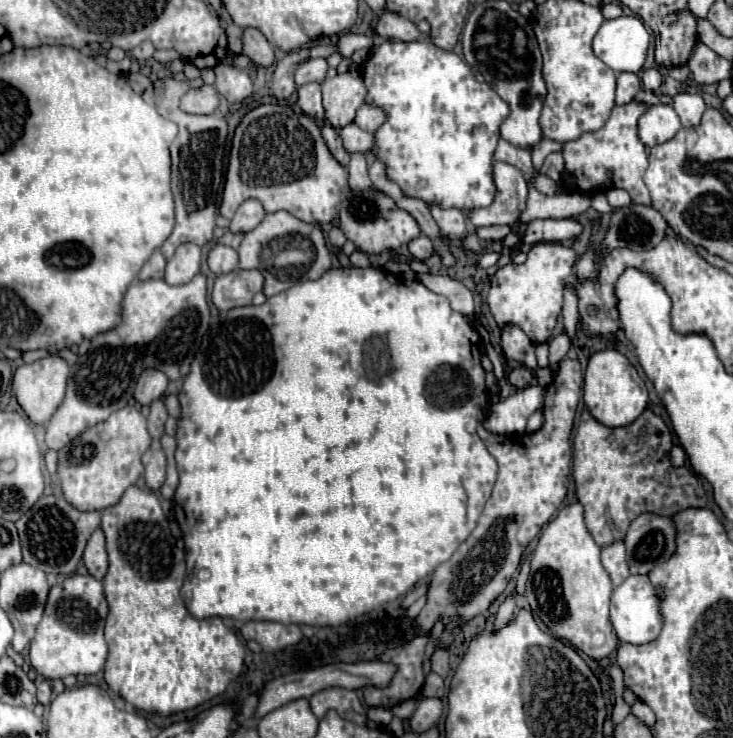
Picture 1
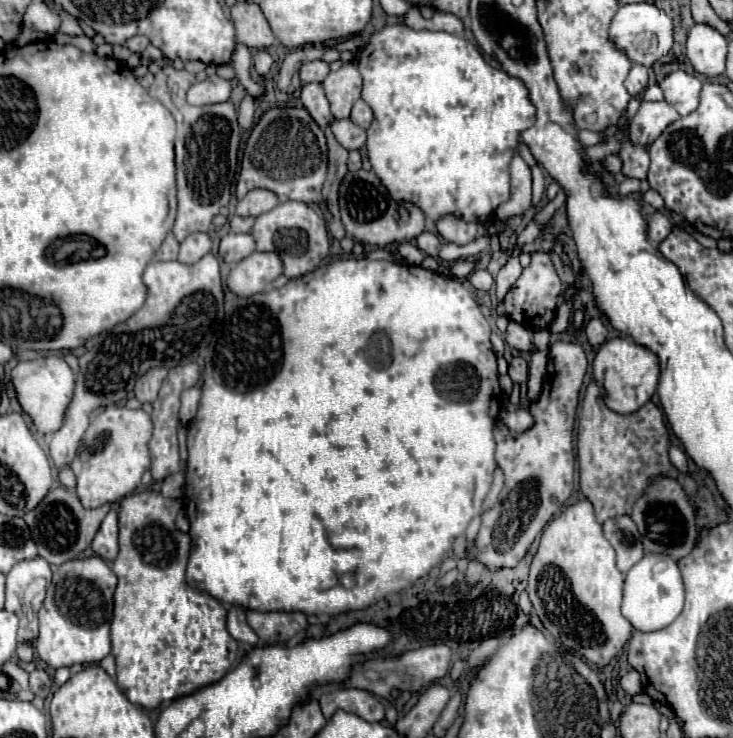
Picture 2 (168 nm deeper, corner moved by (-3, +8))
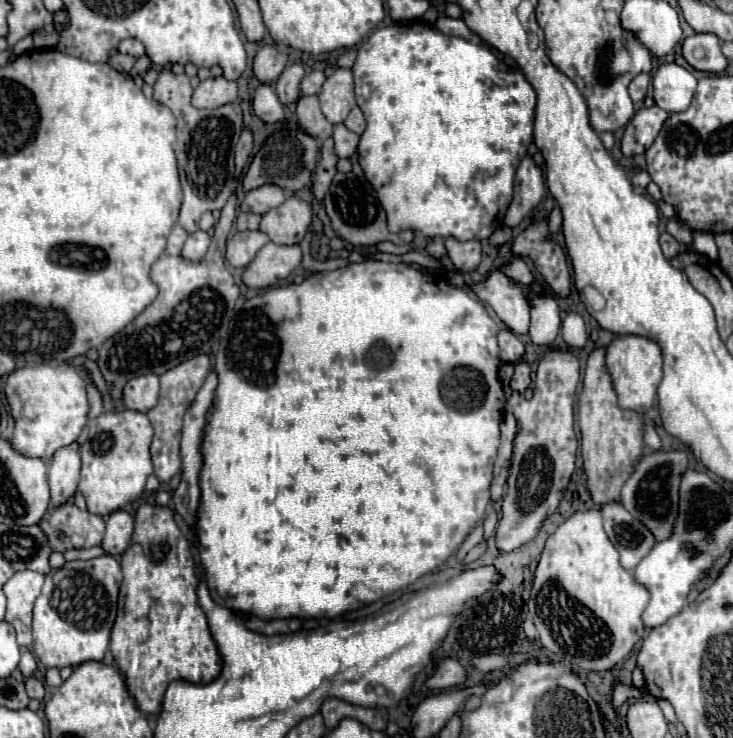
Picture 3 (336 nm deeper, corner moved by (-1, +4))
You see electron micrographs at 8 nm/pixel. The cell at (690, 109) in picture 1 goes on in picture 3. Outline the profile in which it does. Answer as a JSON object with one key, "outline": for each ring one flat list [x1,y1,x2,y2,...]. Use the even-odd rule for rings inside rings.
{"outline":[[676,63,660,65,654,79,654,101,668,113,686,111,694,91,696,91,696,77]]}

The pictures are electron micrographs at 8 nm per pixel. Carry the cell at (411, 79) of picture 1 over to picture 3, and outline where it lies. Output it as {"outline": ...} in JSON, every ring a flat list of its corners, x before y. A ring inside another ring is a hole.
{"outline":[[392,25,376,29,360,47,354,71,356,83,356,101,366,117,366,131,358,143,358,157,364,169,366,179,376,189,380,203,388,215,388,229,392,233,414,229,422,231,426,237,456,237,460,241,468,239,488,239,490,233,502,225,504,213,512,199,512,181,520,159,526,155,528,145,532,143,532,129,534,129,534,109,536,109,536,93,526,77,516,69,500,67,500,59,486,47,478,43,470,43,462,37,448,37,436,31,430,25]]}

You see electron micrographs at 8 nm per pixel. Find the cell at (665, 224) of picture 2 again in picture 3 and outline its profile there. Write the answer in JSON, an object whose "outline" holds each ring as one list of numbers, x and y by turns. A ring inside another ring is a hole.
{"outline":[[662,231,660,233,660,245,662,245,662,251,664,251,664,255,668,257,668,259,672,259,676,253,680,253,680,251,686,251,686,247,682,245,682,243,678,243,670,233,666,233,666,231]]}

